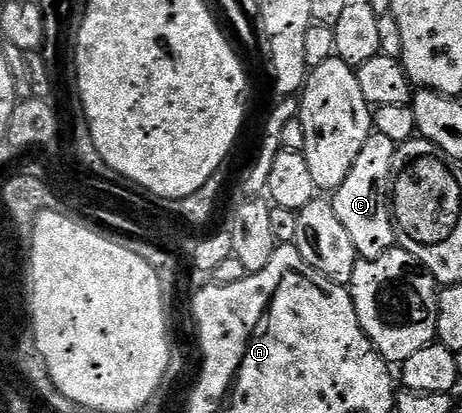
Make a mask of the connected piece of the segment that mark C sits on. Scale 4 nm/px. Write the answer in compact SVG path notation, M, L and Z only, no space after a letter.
M376 131L371 132L364 147L360 147L360 155L356 155L356 163L352 163L352 171L348 171L348 179L344 179L344 183L340 183L340 187L332 193L336 215L340 223L344 223L344 228L362 259L384 255L396 245L392 205L388 200L388 186L396 169L394 149L396 143L392 139L387 139Z

